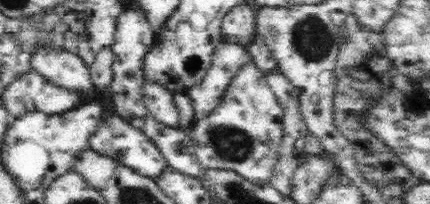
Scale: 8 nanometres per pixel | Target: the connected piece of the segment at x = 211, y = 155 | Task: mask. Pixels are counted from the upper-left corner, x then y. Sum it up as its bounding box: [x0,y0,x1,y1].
[186,62,284,185]

